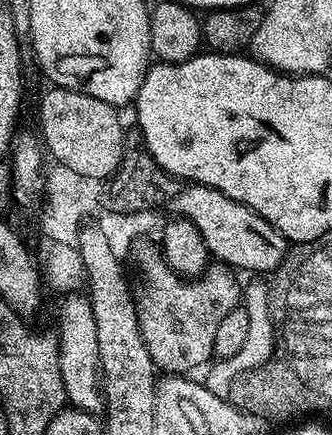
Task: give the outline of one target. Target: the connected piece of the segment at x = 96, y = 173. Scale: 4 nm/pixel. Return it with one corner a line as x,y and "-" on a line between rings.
59,87
45,88
39,94
38,101
40,101
40,129
38,128
38,133
51,160
70,167
73,171
78,171
79,175
86,175
100,181
111,178
126,152
124,125
120,122
119,115
116,114
119,113
117,106
102,103
102,99
94,99
94,95
86,95
82,91

